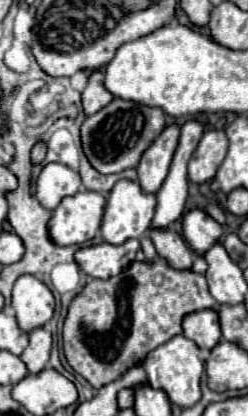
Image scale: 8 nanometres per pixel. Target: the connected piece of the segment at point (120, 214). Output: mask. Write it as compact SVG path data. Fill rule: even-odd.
M119 180L107 196L107 204L105 204L103 220L101 220L103 240L109 244L123 244L129 238L145 236L149 226L151 226L151 220L153 220L155 204L157 204L157 194L145 194L139 182Z

